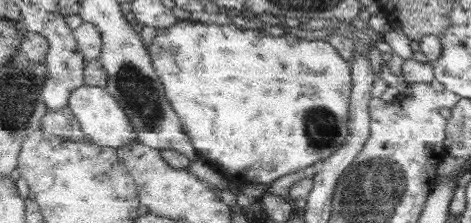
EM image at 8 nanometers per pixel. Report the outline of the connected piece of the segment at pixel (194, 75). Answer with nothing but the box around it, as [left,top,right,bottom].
[148,20,353,186]

